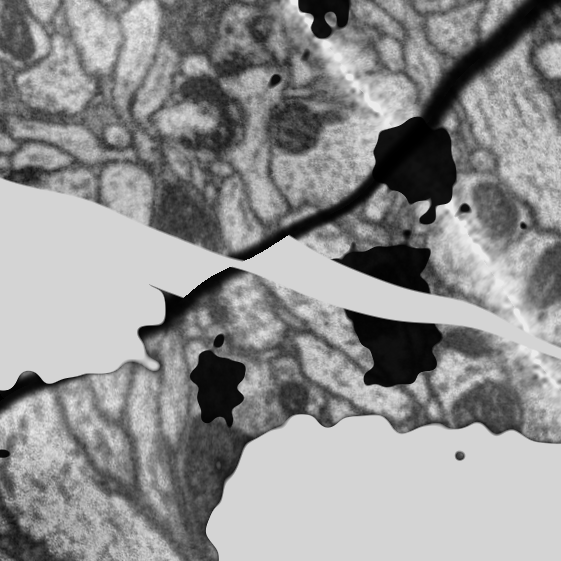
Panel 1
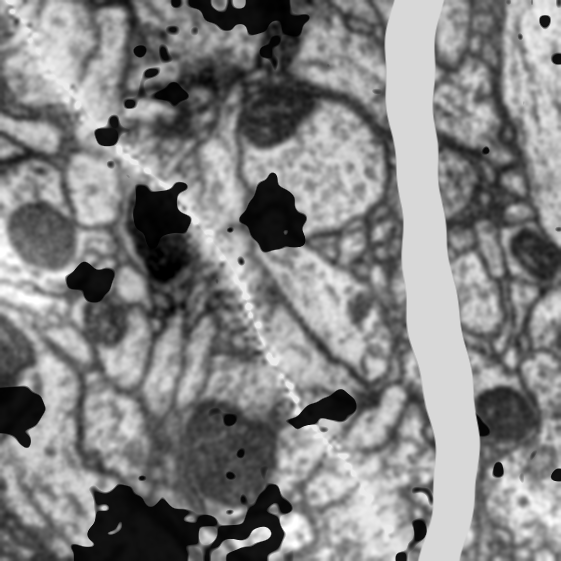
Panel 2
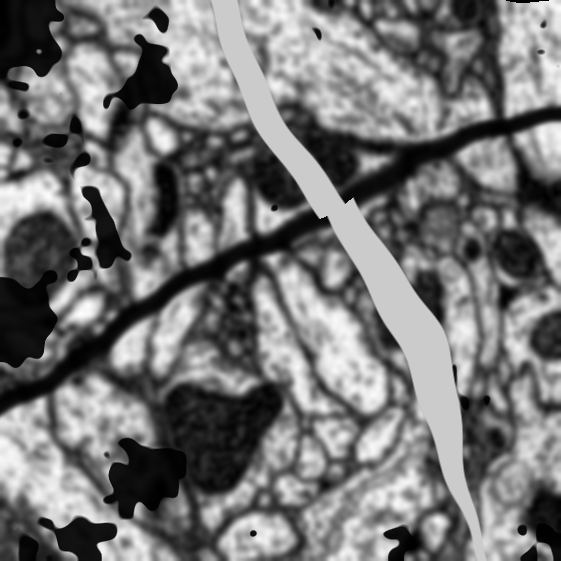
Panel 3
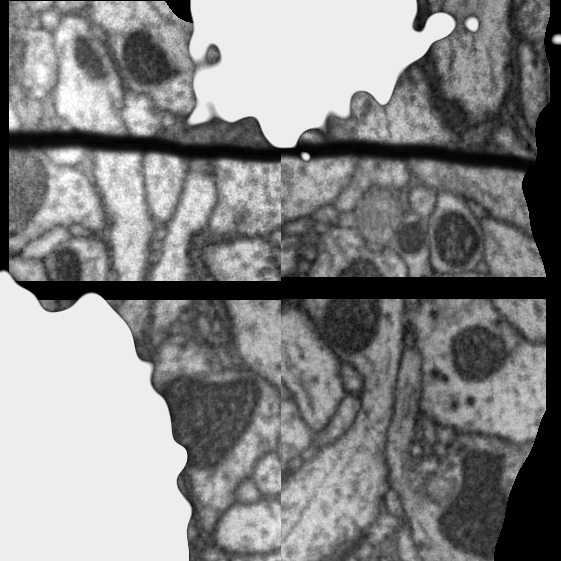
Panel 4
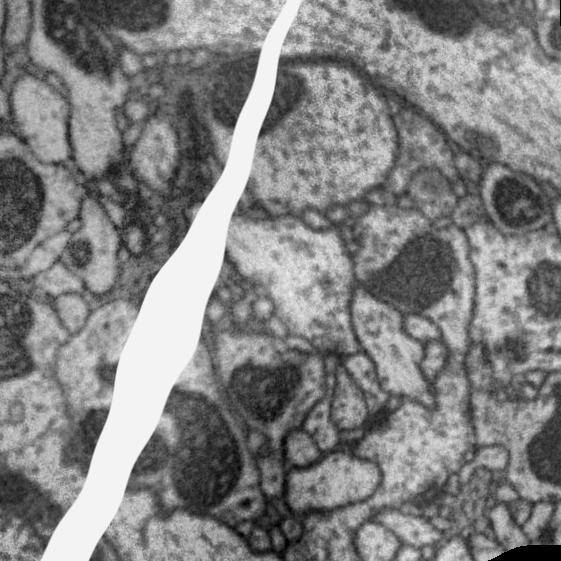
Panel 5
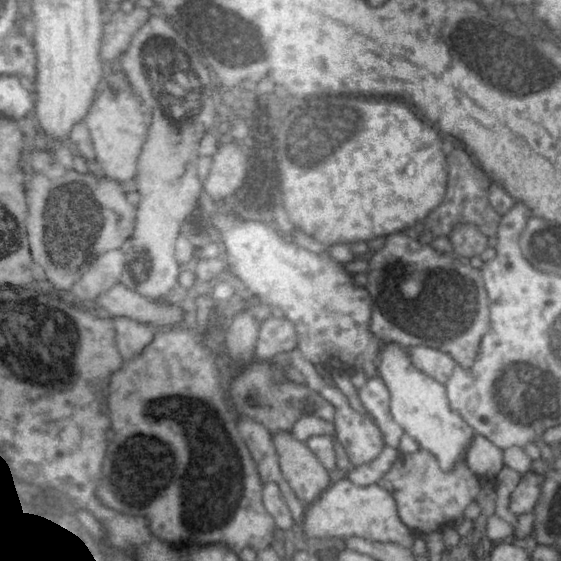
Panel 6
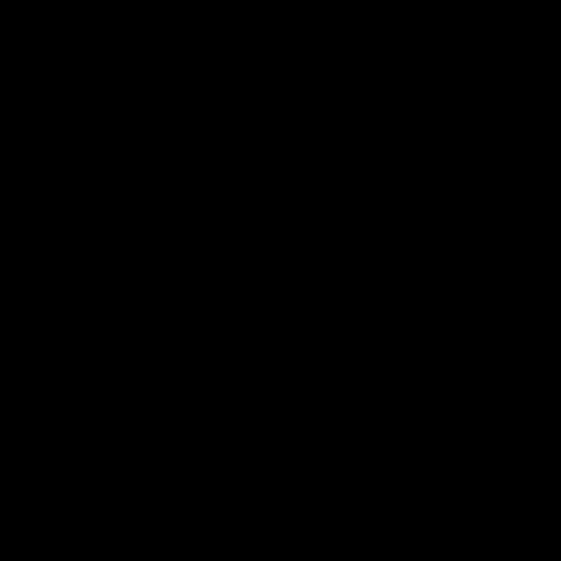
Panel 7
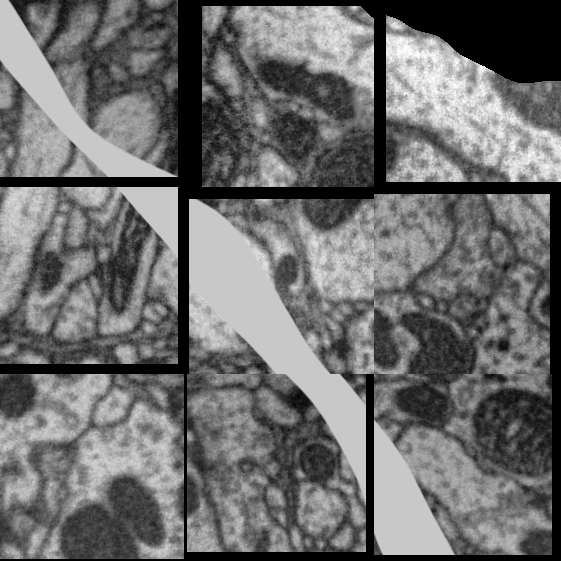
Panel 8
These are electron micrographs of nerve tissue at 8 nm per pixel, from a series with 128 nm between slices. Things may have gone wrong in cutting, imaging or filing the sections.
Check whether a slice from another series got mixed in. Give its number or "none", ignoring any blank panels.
none

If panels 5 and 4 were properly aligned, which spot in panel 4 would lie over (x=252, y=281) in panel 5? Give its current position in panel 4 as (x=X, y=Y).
(x=209, y=305)

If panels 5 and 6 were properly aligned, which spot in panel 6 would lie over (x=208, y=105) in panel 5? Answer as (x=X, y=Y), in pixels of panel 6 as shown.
(x=282, y=140)

